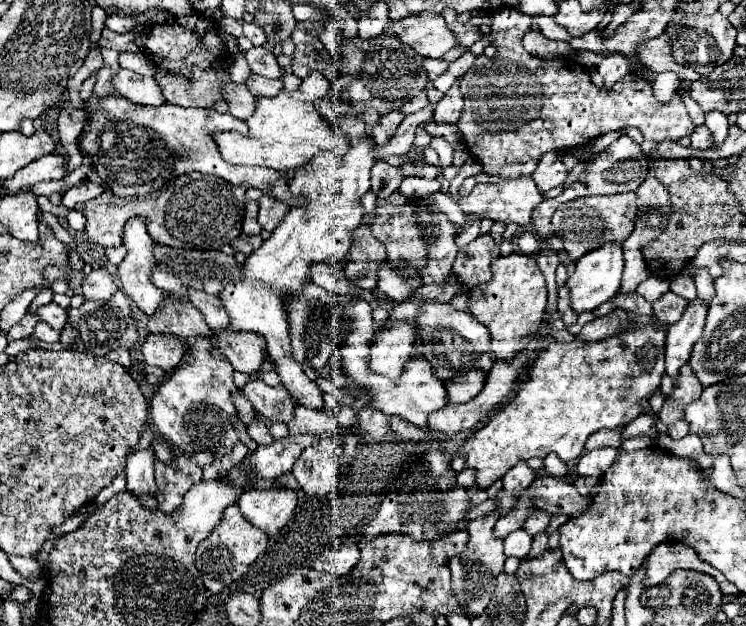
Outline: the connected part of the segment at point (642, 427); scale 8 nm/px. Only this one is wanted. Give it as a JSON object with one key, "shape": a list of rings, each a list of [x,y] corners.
{"shape":[[[646,414],[638,416],[624,430],[624,438],[636,438],[636,436],[642,436],[642,434],[650,436],[652,440],[656,440],[658,430],[656,430],[656,416],[654,414],[650,414],[650,416],[646,416]]]}

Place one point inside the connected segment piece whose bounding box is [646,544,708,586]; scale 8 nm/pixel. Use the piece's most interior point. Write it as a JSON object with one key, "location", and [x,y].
{"location":[667,557]}

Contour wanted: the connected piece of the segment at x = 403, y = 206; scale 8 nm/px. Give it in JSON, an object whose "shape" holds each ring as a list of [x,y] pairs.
{"shape":[[[394,192],[392,196],[388,196],[386,200],[378,202],[376,208],[376,220],[372,224],[372,234],[376,236],[376,240],[380,240],[386,246],[386,254],[388,254],[388,264],[392,266],[414,266],[418,270],[422,270],[422,266],[426,264],[426,244],[422,244],[422,238],[418,234],[420,226],[414,220],[414,200],[402,196],[400,192]]]}

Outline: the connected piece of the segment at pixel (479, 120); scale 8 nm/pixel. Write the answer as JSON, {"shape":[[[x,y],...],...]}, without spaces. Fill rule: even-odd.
{"shape":[[[500,8],[494,12],[490,38],[496,56],[476,56],[470,70],[460,78],[460,92],[466,98],[466,106],[458,128],[462,130],[464,146],[482,162],[486,174],[496,174],[502,180],[526,176],[534,172],[544,152],[568,152],[606,132],[630,126],[654,142],[666,138],[680,140],[694,132],[696,126],[682,100],[674,100],[674,104],[658,102],[652,86],[642,78],[626,76],[606,92],[594,86],[588,70],[572,60],[542,60],[528,54],[522,46],[522,36],[530,26],[532,16],[522,14],[518,8]],[[472,100],[488,102],[482,108],[482,102]]]}

